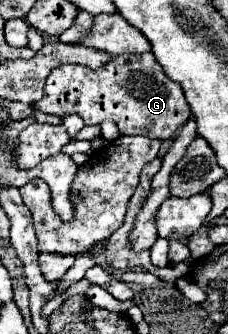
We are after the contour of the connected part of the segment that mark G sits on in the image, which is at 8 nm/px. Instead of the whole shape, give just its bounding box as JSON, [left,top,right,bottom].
[35,52,191,140]

